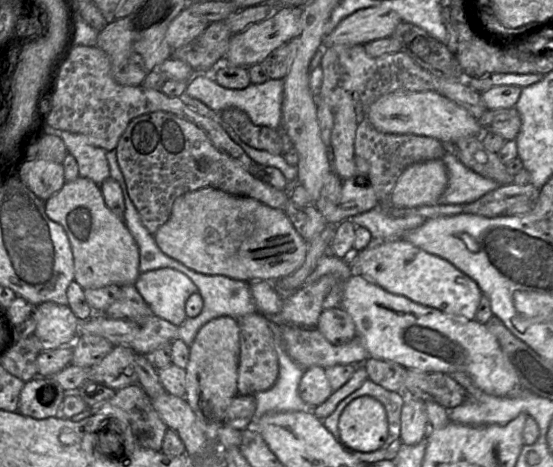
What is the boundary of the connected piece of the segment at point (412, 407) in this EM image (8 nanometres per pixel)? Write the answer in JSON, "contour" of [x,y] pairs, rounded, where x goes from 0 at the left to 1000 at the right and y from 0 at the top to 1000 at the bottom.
{"contour":[[[731,844],[725,880],[723,942],[734,953],[750,953],[774,931],[774,893],[769,859]]]}

